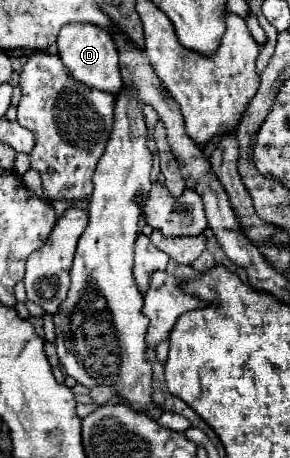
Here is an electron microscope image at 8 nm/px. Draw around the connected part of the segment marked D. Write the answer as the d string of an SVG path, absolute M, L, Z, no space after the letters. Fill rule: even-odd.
M73 24L73 26L63 26L57 38L57 48L59 48L59 58L71 72L71 76L79 82L83 82L89 88L97 88L103 92L117 94L123 86L121 74L119 74L119 54L117 46L113 46L113 36L93 24Z

